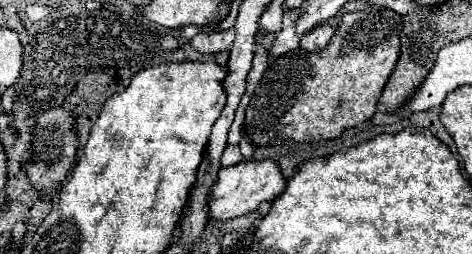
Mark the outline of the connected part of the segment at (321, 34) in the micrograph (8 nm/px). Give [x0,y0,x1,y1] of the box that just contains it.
[301,23,335,51]

